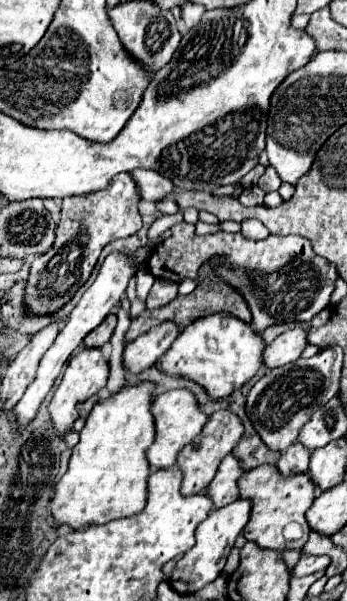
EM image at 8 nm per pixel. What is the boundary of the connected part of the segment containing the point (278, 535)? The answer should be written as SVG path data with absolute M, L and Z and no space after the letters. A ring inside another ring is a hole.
M262 464L258 468L248 470L242 476L242 482L240 482L240 496L252 500L250 522L244 528L246 540L256 542L260 548L274 548L274 550L294 548L294 550L302 550L306 540L308 540L308 534L310 534L310 526L306 522L306 510L312 506L312 502L316 498L316 490L318 490L318 486L314 482L310 482L308 472L284 476L284 474L280 474L278 466L274 466L274 464ZM290 522L298 522L302 526L302 530L304 530L302 538L286 540L282 536L282 530Z

